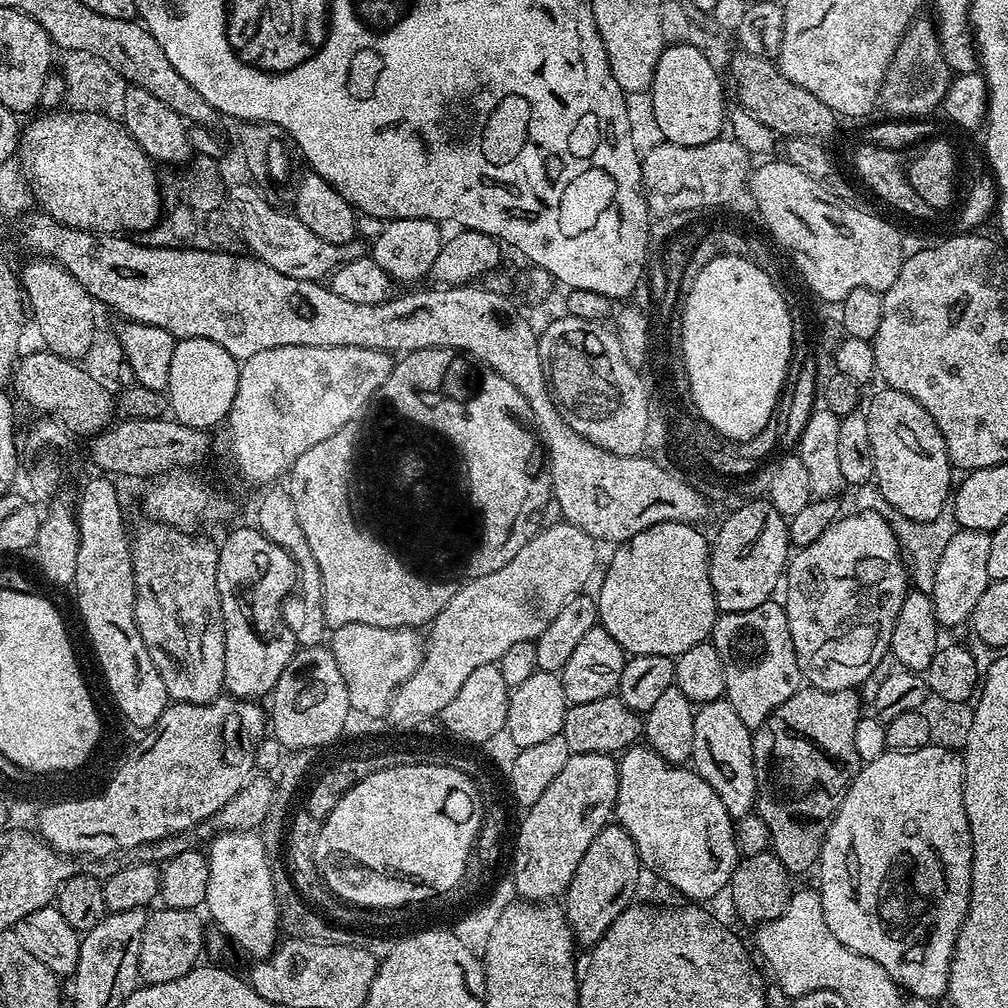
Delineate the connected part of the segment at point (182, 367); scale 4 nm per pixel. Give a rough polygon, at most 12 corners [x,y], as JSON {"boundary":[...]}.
{"boundary":[[180,338],[166,400],[177,424],[223,425],[240,364],[218,342]]}

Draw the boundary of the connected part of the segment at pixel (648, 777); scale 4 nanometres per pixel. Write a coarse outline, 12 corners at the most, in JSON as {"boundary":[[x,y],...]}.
{"boundary":[[619,757],[615,823],[688,902],[729,887],[734,817],[691,767]]}

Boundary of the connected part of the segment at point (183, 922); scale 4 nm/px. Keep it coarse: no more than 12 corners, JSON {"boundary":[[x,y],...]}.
{"boundary":[[195,909],[149,913],[139,943],[144,984],[199,963],[206,927]]}

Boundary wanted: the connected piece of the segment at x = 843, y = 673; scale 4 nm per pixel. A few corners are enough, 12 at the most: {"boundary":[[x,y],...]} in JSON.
{"boundary":[[853,511],[799,549],[784,613],[801,677],[856,690],[910,591],[895,532]]}

